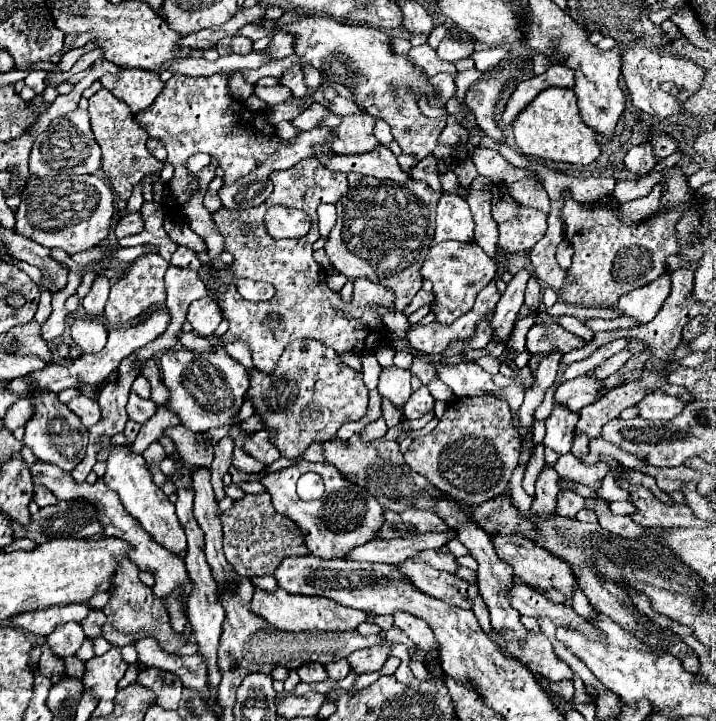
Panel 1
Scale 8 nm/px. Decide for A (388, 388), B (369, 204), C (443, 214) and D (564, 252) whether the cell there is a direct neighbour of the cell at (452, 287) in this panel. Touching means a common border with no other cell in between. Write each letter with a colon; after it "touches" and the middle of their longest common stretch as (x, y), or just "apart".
A: apart
B: touches (423, 261)
C: touches (453, 240)
D: apart

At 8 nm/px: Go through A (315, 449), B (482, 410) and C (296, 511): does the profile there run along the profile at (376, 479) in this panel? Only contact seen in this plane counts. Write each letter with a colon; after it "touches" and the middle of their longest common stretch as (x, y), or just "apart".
A: touches (322, 452)
B: touches (430, 481)
C: touches (356, 483)

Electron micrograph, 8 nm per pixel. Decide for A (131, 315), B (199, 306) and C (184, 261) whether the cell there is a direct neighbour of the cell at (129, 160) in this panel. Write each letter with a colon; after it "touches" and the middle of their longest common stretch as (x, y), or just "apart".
A: apart
B: apart
C: apart

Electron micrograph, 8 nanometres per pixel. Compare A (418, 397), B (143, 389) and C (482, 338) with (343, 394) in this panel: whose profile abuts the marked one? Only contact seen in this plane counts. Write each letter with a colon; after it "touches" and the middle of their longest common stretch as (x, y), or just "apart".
A: apart
B: apart
C: apart

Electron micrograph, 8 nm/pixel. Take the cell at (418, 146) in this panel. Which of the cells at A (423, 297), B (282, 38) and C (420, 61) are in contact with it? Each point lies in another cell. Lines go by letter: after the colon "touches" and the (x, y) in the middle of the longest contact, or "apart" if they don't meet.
A: apart
B: touches (290, 33)
C: touches (415, 67)

